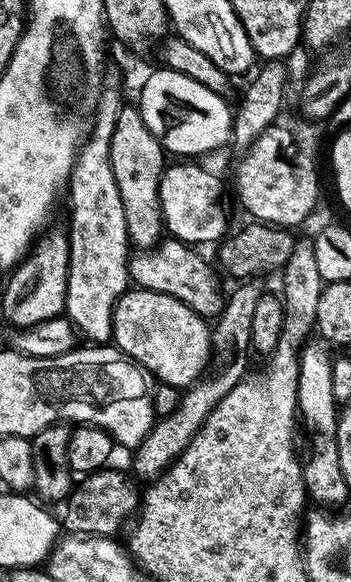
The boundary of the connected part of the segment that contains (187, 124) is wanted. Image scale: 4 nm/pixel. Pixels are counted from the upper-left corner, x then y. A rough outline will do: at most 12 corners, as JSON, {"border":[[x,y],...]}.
{"border":[[155,69],[140,116],[167,153],[196,158],[231,139],[227,99]]}

